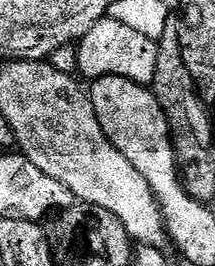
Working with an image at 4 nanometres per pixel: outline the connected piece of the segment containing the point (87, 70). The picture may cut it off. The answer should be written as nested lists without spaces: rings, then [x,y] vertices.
[[[108,17],[101,19],[80,39],[76,46],[78,51],[77,70],[82,80],[92,81],[114,75],[132,83],[152,84],[157,60],[156,42],[143,37],[143,33],[135,33],[135,29],[123,25],[123,21],[115,21]]]

